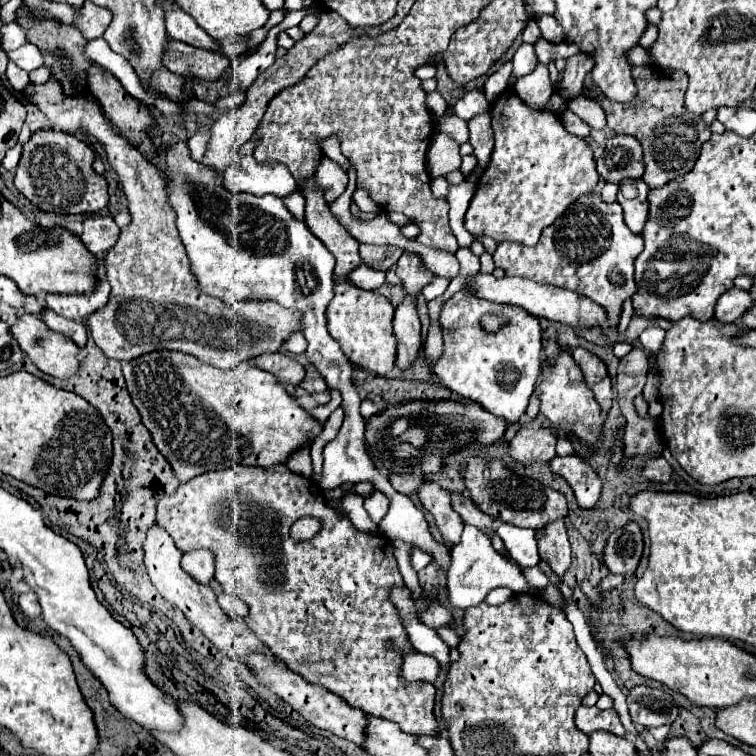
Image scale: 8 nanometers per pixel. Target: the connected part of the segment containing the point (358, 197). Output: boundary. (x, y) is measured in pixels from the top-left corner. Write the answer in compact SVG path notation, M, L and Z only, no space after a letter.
M356 188L354 190L354 202L360 208L360 212L372 212L378 214L378 206L374 204L374 200L370 198L370 194L364 188Z

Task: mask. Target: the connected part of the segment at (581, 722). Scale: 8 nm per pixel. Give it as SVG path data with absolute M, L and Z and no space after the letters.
M580 706L574 714L574 722L584 734L592 734L594 730L606 730L610 734L624 736L624 726L616 710L598 710L596 706L592 708Z

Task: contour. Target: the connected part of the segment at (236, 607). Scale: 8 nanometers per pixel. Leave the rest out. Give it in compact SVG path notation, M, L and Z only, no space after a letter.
M220 594L220 596L218 596L218 602L220 602L220 606L224 608L224 612L226 612L228 616L232 616L232 618L244 620L244 618L248 616L248 606L246 606L242 600L238 600L238 598Z

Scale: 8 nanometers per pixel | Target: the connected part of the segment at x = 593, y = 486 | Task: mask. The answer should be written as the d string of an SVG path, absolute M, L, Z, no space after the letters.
M556 456L554 460L550 460L550 468L552 472L560 474L562 478L566 478L566 482L572 484L580 508L596 506L596 502L600 500L602 482L588 462L584 462L578 456L568 456L568 458Z

